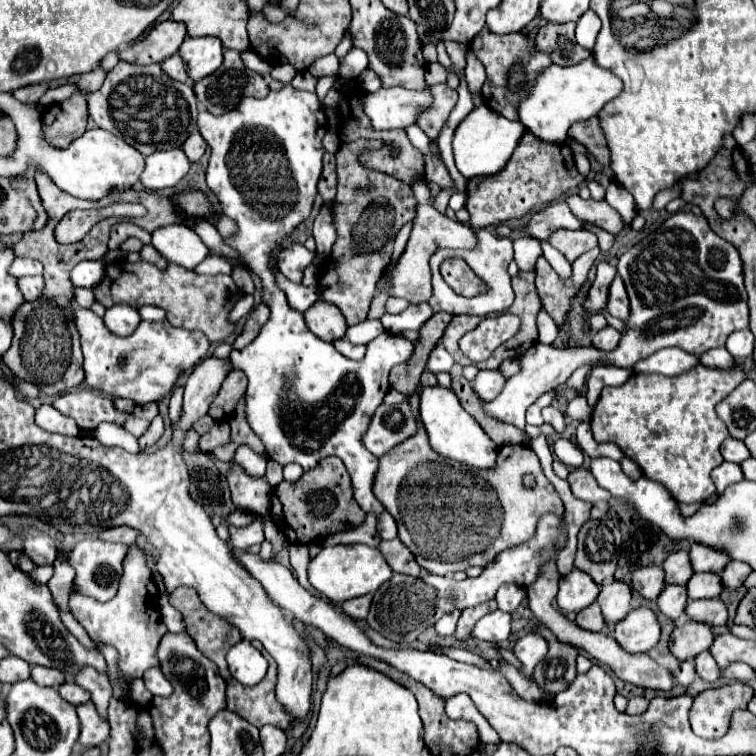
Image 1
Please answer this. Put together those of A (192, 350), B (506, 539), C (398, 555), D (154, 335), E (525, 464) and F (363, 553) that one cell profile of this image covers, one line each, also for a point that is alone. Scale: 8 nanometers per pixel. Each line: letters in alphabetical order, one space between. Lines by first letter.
A D
B E
C
F

